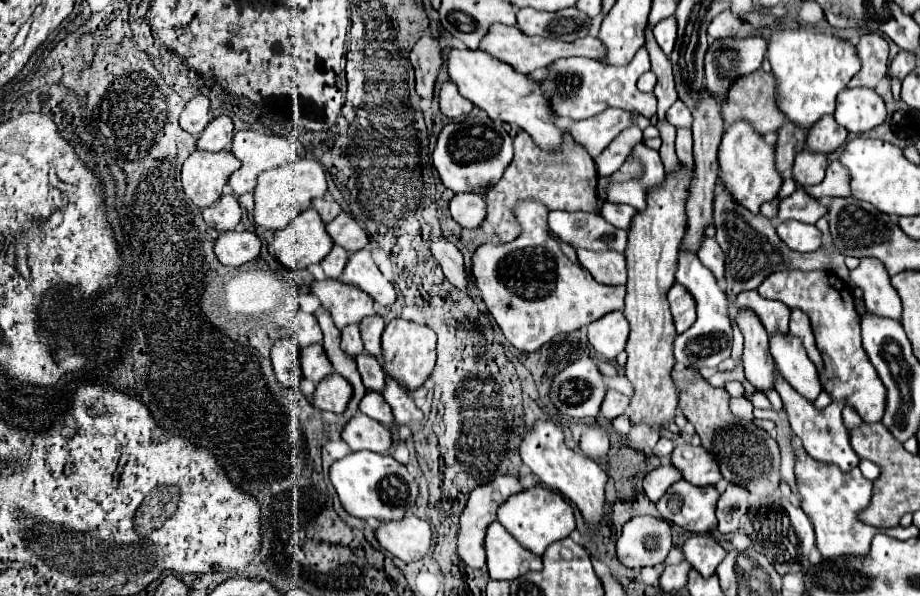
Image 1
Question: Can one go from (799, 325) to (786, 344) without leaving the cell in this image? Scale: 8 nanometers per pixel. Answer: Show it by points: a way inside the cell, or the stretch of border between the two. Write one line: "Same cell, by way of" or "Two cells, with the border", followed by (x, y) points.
Two cells, with the border (789, 332), (791, 335), (796, 335), (802, 339), (803, 347), (806, 349), (809, 359), (813, 361), (816, 368), (820, 371)

